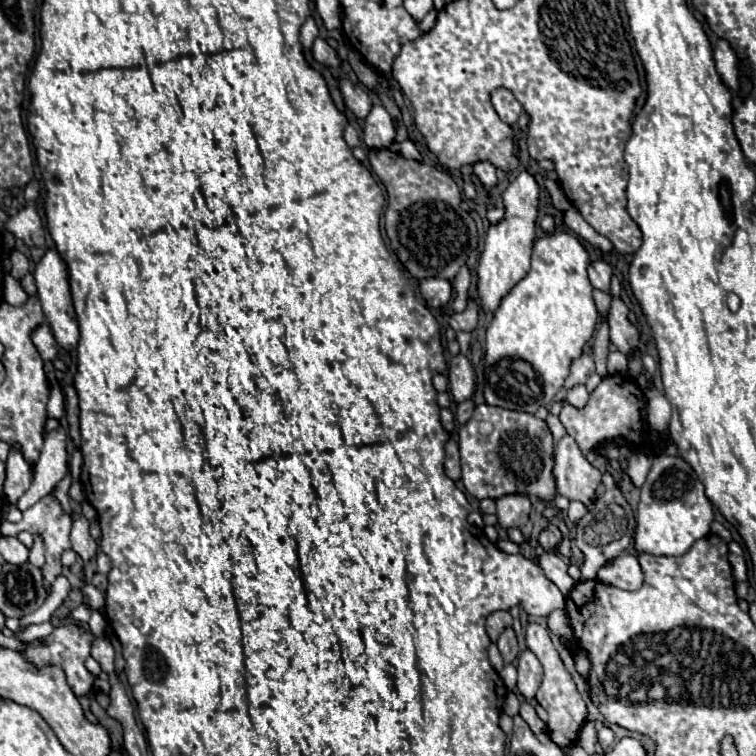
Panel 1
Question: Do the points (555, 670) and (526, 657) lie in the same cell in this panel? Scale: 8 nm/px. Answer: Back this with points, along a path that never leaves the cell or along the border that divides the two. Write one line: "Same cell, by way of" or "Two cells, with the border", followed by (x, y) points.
Two cells, with the border (527, 648), (537, 656), (544, 669), (543, 680), (534, 701)

